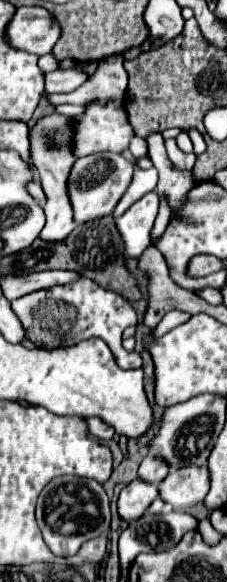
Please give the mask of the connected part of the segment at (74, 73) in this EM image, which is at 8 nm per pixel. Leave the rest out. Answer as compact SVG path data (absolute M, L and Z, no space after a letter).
M75 64L70 69L62 71L56 69L54 73L46 73L46 93L68 93L80 87L88 80L88 75L80 69L80 64Z

